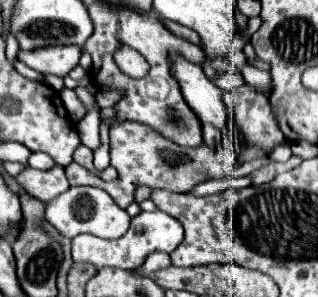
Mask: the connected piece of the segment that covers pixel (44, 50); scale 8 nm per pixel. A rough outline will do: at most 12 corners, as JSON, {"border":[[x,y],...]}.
{"border":[[48,45],[18,51],[38,73],[68,75],[82,45]]}

